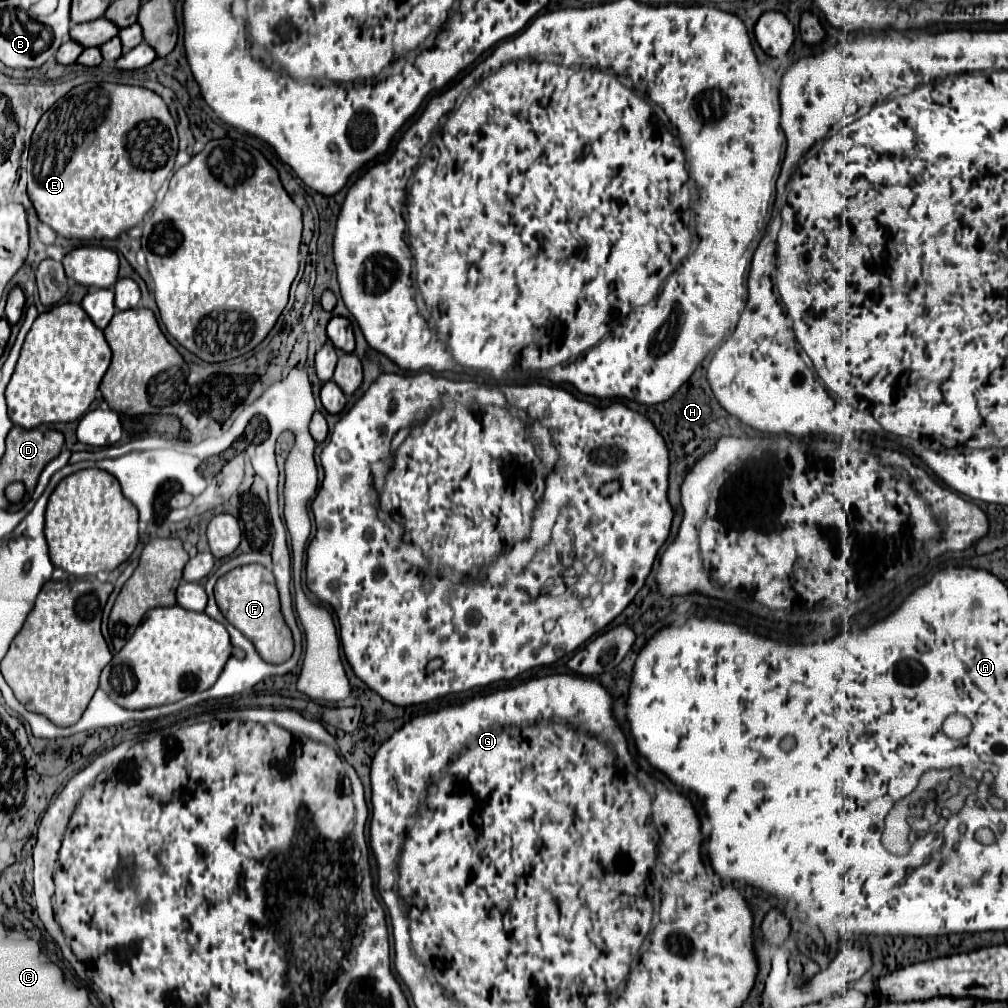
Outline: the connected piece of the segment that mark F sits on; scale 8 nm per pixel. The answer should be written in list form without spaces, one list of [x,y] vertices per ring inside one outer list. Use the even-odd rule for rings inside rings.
[[[246,564],[230,570],[222,578],[218,578],[216,588],[216,602],[220,612],[228,618],[232,626],[236,626],[246,638],[252,640],[258,654],[272,664],[286,662],[294,652],[292,632],[284,622],[280,612],[280,598],[276,590],[276,580],[272,572],[260,564]]]

